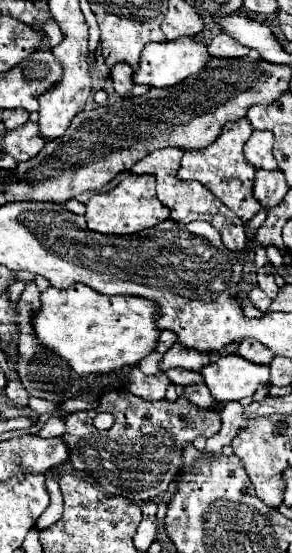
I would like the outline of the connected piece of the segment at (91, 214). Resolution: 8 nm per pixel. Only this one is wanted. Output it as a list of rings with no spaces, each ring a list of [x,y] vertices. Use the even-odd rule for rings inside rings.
[[[129,174],[111,192],[93,194],[85,206],[85,220],[89,230],[101,234],[137,234],[169,218],[169,208],[157,198],[155,178],[149,174]]]

